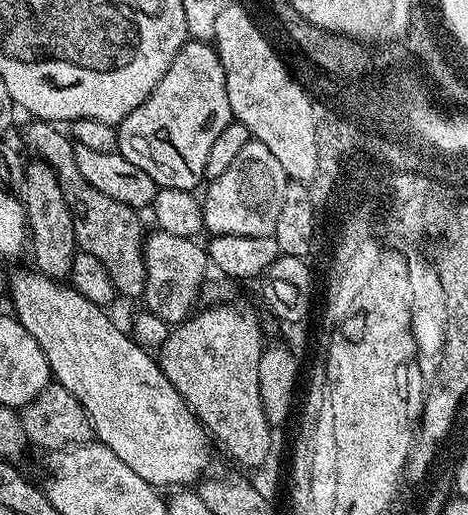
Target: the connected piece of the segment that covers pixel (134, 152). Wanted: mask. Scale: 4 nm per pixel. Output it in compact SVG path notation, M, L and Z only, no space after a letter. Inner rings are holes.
M189 39L180 47L174 62L170 62L166 74L162 74L158 86L154 86L154 90L146 98L146 102L142 102L142 106L135 108L125 120L120 121L116 129L116 147L120 155L126 158L126 162L134 162L134 166L140 167L141 170L146 170L146 174L150 174L150 178L154 178L157 188L173 188L174 190L190 192L199 189L200 183L202 183L201 185L205 183L204 171L206 170L206 158L210 154L210 146L214 146L214 141L217 140L218 134L222 134L222 130L226 130L226 126L233 123L233 120L234 117L230 110L230 98L226 94L226 74L222 70L220 56L211 43Z

